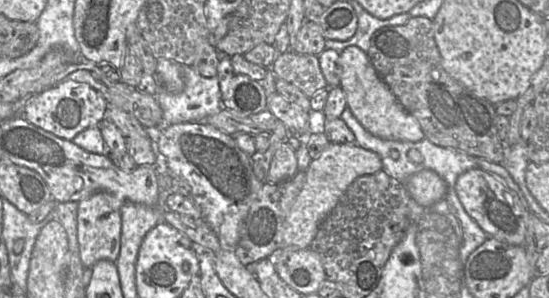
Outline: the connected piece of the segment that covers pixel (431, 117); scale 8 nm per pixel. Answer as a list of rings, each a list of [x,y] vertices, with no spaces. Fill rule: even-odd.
[[[421,16],[411,17],[404,25],[376,30],[370,38],[367,55],[399,103],[418,120],[425,138],[441,147],[503,163],[506,145],[497,134],[495,105],[476,95],[445,71],[434,39],[432,20]]]

